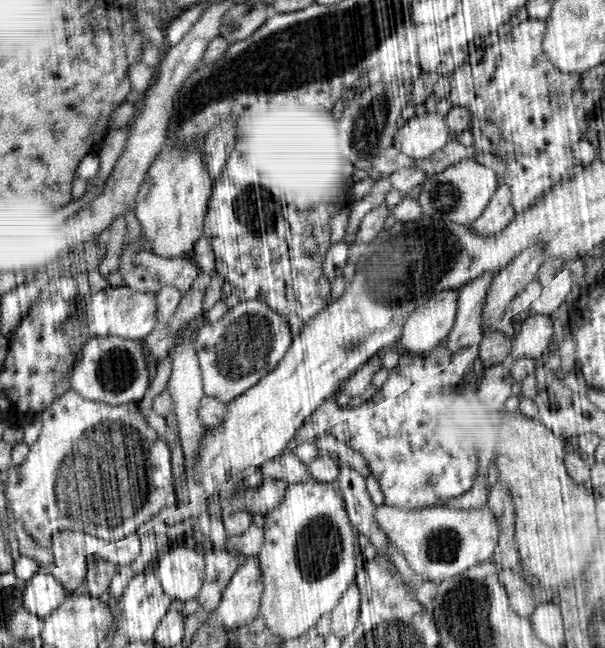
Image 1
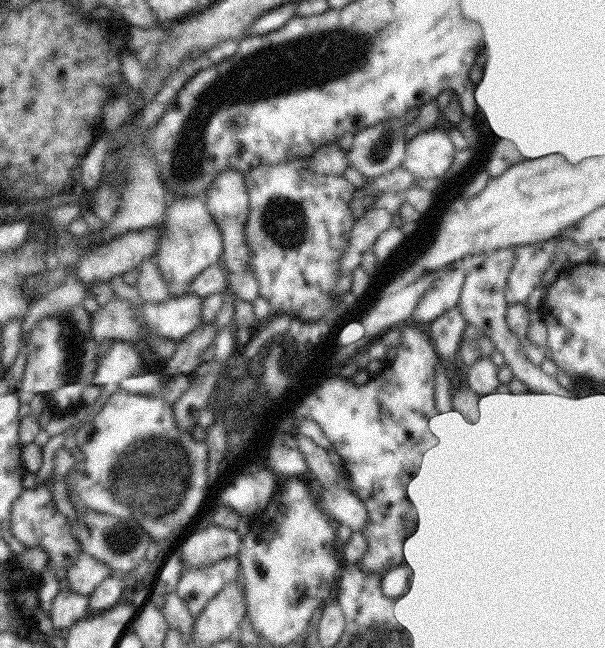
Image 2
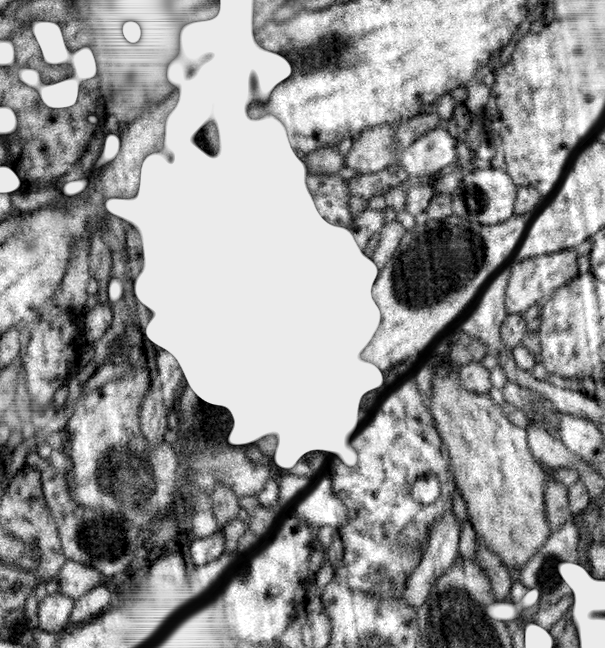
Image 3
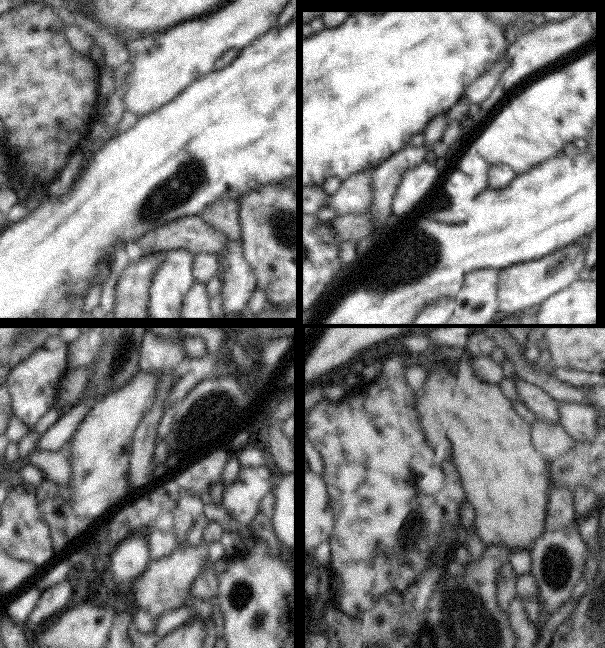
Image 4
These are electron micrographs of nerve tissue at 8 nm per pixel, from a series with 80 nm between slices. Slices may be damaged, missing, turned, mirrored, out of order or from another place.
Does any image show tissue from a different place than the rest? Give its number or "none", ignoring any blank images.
none

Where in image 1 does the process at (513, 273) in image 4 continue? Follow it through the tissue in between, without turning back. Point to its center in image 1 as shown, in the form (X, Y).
(547, 298)

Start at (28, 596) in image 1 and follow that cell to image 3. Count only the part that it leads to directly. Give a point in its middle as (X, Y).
(56, 612)

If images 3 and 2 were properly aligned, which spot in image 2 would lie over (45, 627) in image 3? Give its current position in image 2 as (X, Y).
(60, 622)

